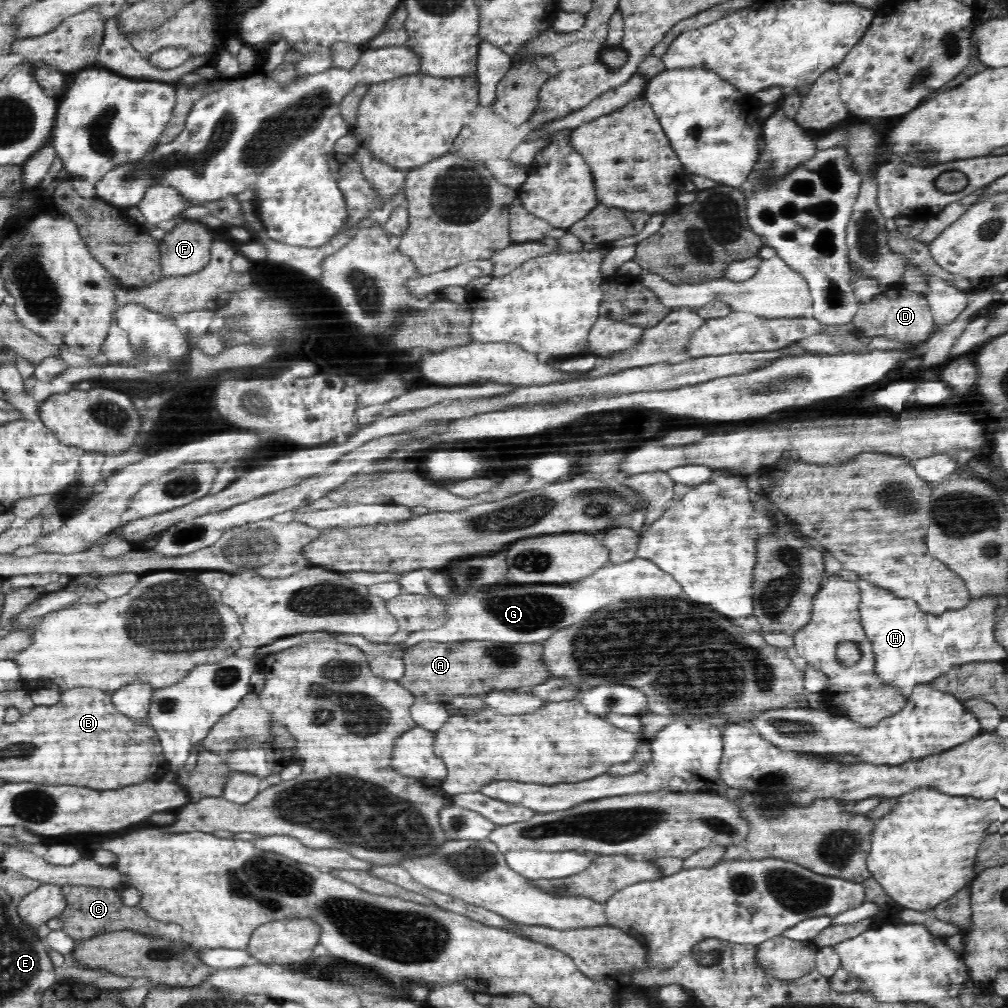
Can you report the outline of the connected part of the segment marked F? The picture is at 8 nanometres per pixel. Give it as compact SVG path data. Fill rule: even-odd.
M185 220L159 239L164 277L191 275L202 270L210 262L211 246L215 242L208 226L194 220Z

